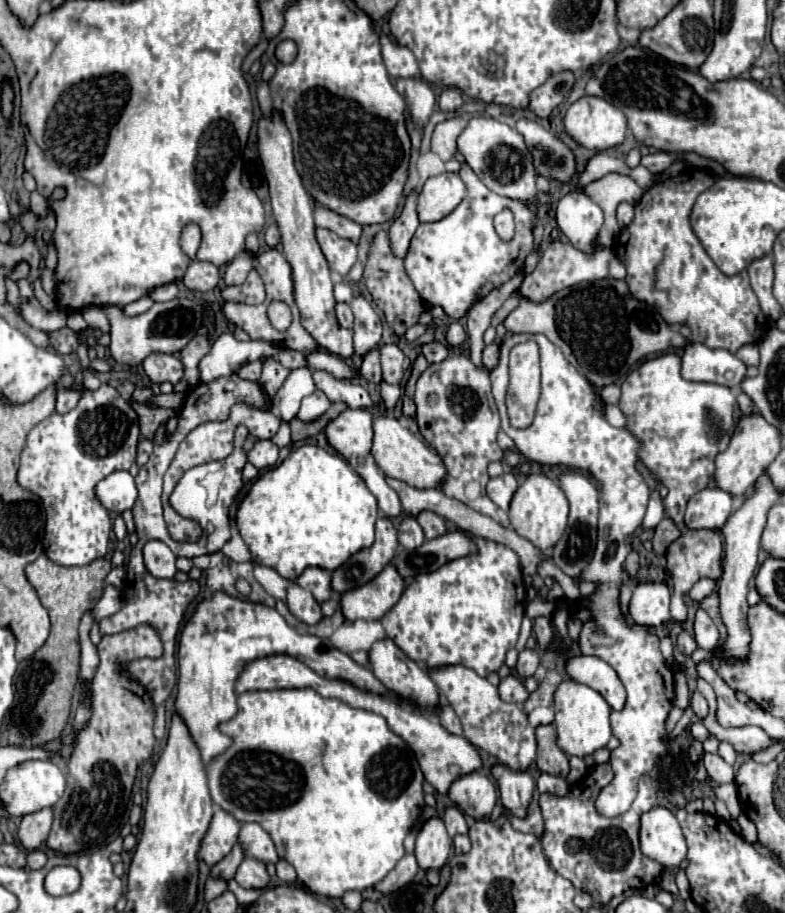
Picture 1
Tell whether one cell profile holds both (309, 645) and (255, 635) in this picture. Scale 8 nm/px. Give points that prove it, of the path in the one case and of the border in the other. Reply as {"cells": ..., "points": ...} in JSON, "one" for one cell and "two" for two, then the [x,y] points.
{"cells":"one","points":[[264,629]]}

